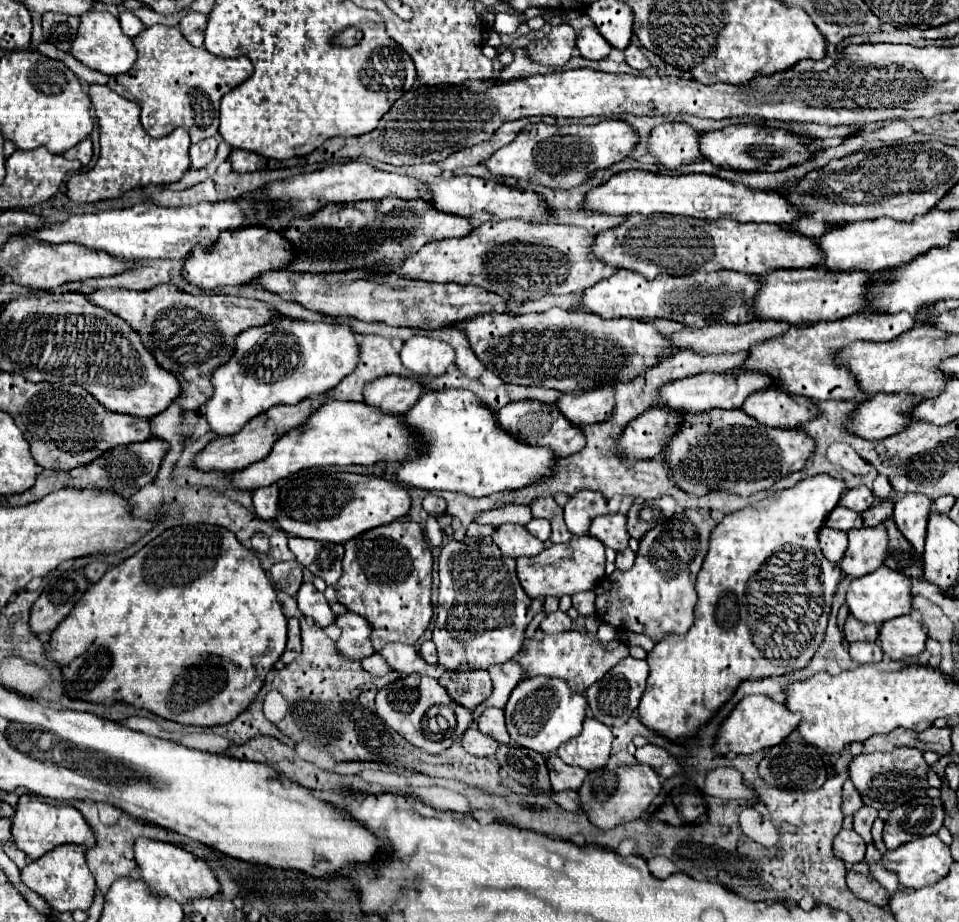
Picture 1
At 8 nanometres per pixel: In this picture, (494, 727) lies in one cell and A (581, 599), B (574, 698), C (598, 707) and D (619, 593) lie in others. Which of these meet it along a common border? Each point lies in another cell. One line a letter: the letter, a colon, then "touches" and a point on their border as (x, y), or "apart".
A: apart
B: touches (506, 725)
C: apart
D: apart

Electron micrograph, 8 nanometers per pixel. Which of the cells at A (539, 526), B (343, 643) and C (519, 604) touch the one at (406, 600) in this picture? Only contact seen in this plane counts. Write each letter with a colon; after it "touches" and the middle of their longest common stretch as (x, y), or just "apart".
A: apart
B: touches (369, 625)
C: touches (433, 608)

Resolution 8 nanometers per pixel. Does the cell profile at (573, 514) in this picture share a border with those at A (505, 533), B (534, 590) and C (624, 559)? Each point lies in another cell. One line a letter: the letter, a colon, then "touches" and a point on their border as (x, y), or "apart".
A: apart
B: touches (580, 535)
C: apart

